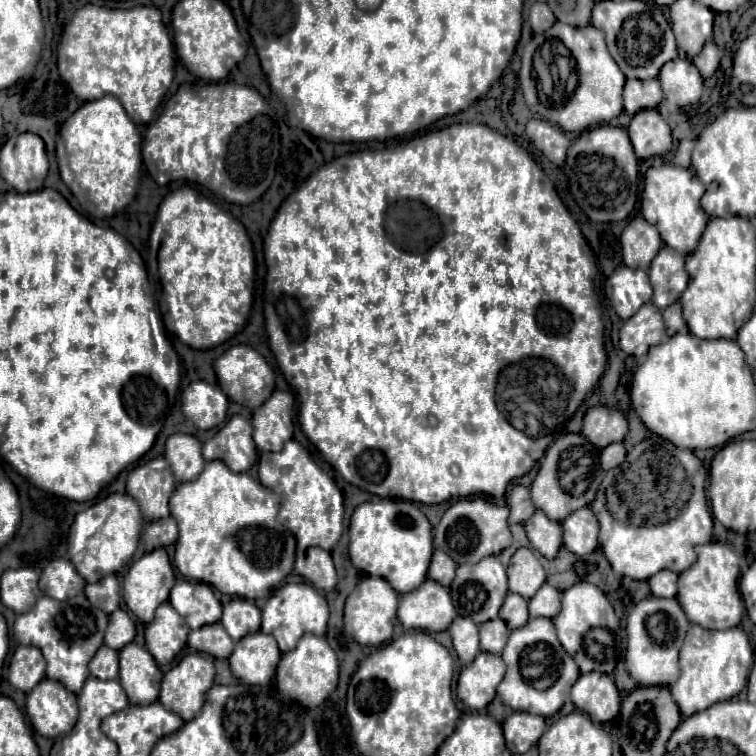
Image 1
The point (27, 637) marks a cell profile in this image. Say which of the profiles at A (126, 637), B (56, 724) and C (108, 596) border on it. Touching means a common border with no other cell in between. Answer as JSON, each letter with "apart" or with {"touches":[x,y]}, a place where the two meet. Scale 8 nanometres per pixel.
{"A":{"touches":[105,629]},"B":{"touches":[62,684]},"C":{"touches":[94,605]}}

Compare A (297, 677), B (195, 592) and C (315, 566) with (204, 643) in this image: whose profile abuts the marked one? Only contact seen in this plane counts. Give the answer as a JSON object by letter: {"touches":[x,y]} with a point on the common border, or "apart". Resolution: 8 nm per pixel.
{"A":"apart","B":{"touches":[205,625]},"C":"apart"}

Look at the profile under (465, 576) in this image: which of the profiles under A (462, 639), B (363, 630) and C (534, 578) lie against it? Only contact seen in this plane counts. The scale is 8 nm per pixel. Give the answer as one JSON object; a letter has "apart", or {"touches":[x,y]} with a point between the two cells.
{"A":{"touches":[468,617]},"B":"apart","C":{"touches":[507,580]}}

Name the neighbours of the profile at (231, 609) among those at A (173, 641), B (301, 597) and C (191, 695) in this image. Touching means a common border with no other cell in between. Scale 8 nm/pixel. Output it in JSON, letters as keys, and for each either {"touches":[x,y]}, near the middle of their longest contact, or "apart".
{"A":"apart","B":{"touches":[260,618]},"C":"apart"}

